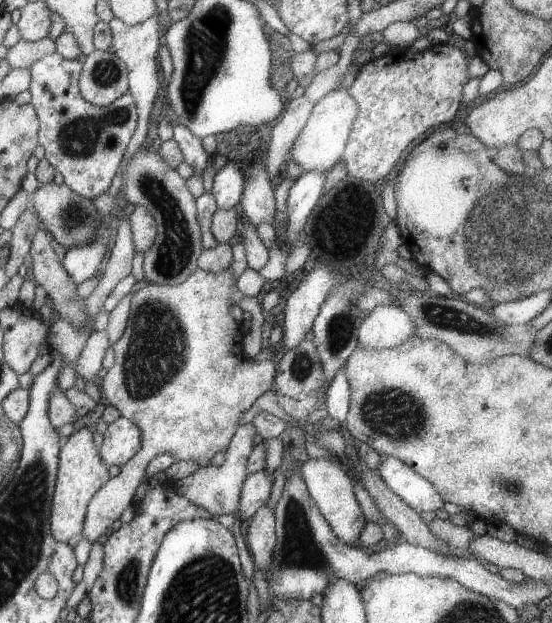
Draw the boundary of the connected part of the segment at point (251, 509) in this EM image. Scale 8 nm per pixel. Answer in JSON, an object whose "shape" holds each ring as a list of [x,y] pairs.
{"shape":[[[261,470],[246,475],[239,493],[237,518],[248,520],[263,503],[268,501],[276,473],[267,473],[267,471],[263,473]]]}

